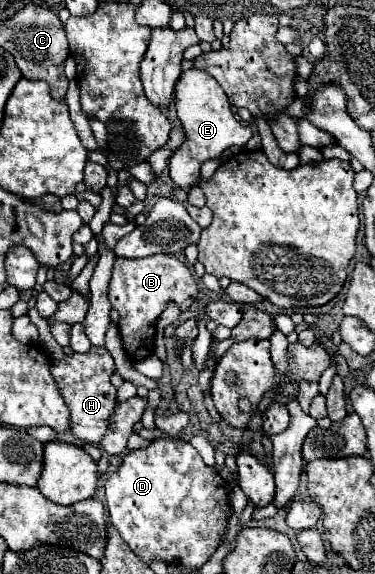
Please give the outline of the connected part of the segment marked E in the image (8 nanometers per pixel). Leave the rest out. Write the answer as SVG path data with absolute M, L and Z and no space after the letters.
M198 69L184 71L176 83L174 97L176 97L178 119L186 133L186 141L170 157L170 177L176 187L188 189L194 183L198 183L200 167L204 161L218 159L222 151L226 151L232 145L246 145L246 141L252 137L252 131L244 129L236 121L236 117L230 111L230 101L224 89L206 71L198 71Z

